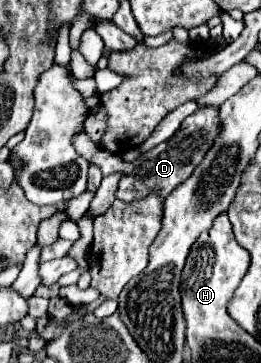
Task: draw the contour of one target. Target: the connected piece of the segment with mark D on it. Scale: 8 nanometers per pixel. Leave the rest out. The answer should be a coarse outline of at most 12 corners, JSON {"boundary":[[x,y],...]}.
{"boundary":[[200,107],[164,143],[124,163],[82,129],[76,151],[104,175],[116,199],[162,201],[204,159],[218,107]]}

